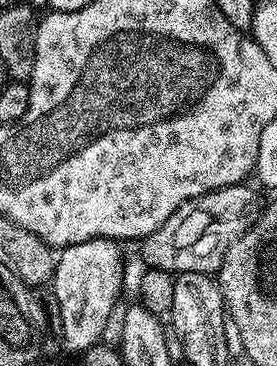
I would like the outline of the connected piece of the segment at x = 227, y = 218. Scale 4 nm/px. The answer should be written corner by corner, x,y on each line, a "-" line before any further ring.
249,184
224,186
200,194
198,198
183,203
169,219
159,224
159,228
155,228
155,232
140,239
141,258
146,262
144,265
154,270
165,270
172,275
187,272
216,275
229,246
243,231
249,229
251,219
258,210
257,194

